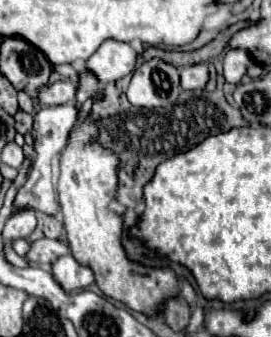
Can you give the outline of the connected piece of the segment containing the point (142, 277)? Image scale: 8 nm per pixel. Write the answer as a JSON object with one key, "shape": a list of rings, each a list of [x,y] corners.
{"shape":[[[77,115],[79,123],[71,131],[69,141],[59,157],[59,177],[57,177],[57,197],[61,205],[63,225],[67,231],[69,247],[77,261],[89,265],[95,273],[99,289],[111,297],[125,303],[129,309],[153,315],[153,305],[169,293],[179,293],[177,275],[171,267],[141,267],[127,259],[121,245],[123,217],[109,211],[109,203],[115,201],[117,193],[117,171],[119,155],[99,143],[99,127],[91,115]]]}

